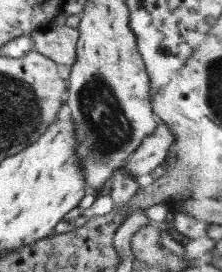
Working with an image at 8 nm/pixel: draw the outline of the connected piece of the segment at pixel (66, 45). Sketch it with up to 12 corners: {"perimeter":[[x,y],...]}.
{"perimeter":[[48,25],[28,34],[33,51],[75,62],[78,31]]}

